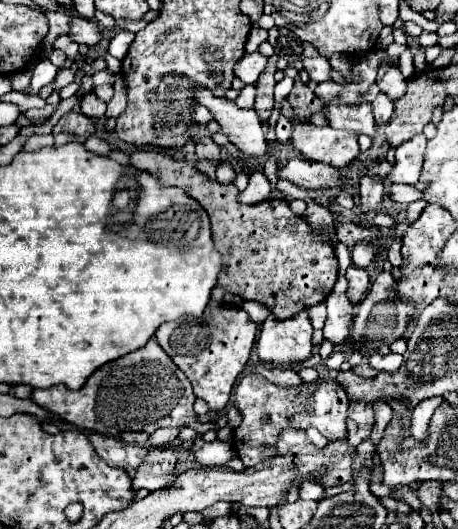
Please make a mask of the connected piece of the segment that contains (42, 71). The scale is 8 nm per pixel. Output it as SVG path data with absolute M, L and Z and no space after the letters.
M41 60L41 62L35 66L35 70L33 70L33 80L31 80L31 84L29 84L27 96L39 94L39 90L41 90L43 86L47 86L47 84L53 82L55 74L57 74L57 68L55 68L49 60Z

